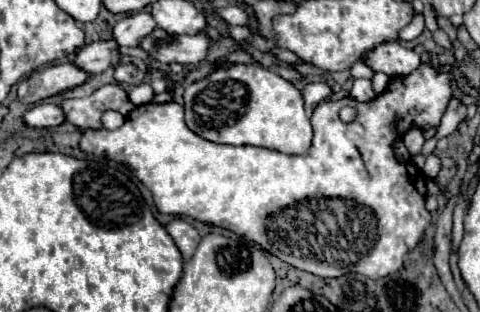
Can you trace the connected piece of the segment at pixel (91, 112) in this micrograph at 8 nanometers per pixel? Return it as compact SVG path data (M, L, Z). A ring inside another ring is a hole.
M107 84L99 90L95 90L87 98L63 102L63 110L65 110L67 120L71 124L75 124L77 128L81 128L83 132L89 128L91 130L103 128L101 116L107 110L115 110L115 112L121 112L123 116L127 116L133 108L135 108L135 104L129 100L127 92L119 84Z

